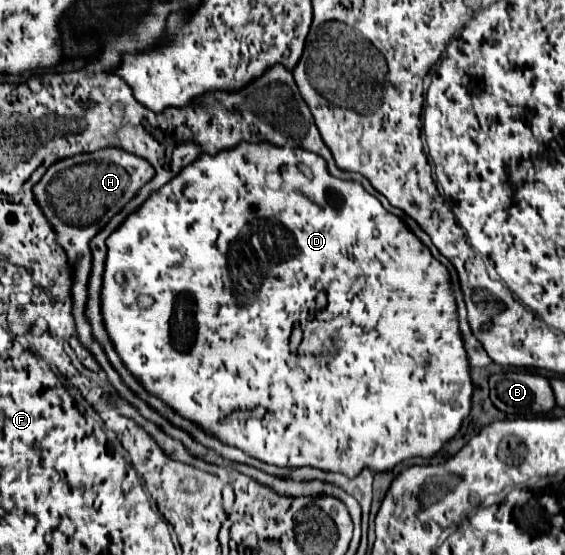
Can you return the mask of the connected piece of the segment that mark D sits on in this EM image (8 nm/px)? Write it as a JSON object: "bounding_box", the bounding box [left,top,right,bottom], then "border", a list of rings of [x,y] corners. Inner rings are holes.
{"bounding_box":[101,142,475,478],"border":[[[241,142],[241,146],[221,150],[213,156],[203,152],[193,164],[185,166],[177,178],[151,192],[151,196],[123,220],[105,244],[107,258],[101,286],[101,316],[113,348],[131,376],[179,416],[199,424],[205,434],[243,450],[251,458],[281,468],[313,466],[323,472],[339,472],[347,478],[357,478],[365,468],[379,474],[407,458],[433,458],[439,454],[461,430],[463,420],[471,412],[475,386],[457,322],[457,304],[447,268],[433,258],[429,248],[417,240],[409,226],[399,216],[389,214],[381,202],[361,186],[361,182],[347,182],[331,176],[325,160],[309,150],[273,146],[271,142]],[[321,290],[327,294],[327,306],[309,320],[309,312],[315,308],[315,296]],[[143,294],[153,298],[149,308],[139,306],[139,296]],[[297,322],[303,328],[303,340],[297,354],[293,354],[289,348],[289,334]],[[255,406],[265,406],[267,412],[249,420],[231,416],[235,410],[251,410]]]}

